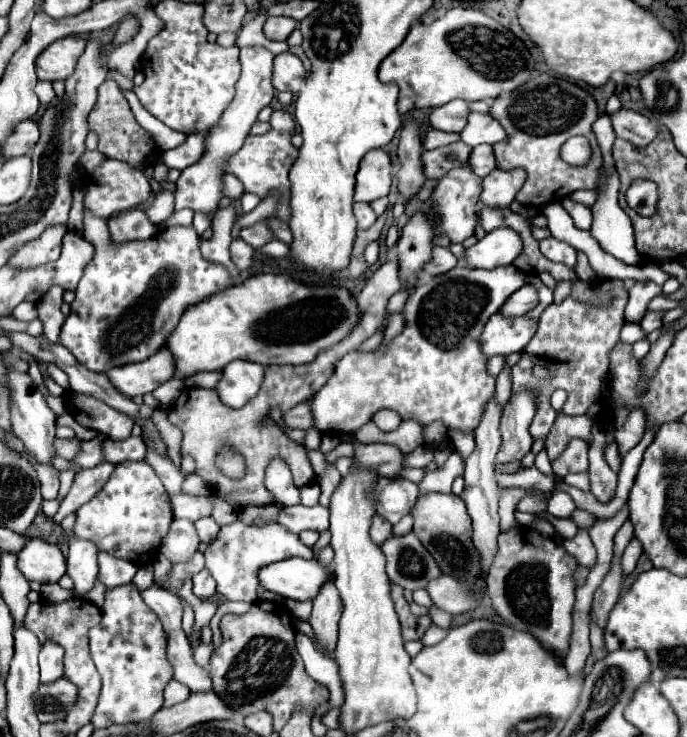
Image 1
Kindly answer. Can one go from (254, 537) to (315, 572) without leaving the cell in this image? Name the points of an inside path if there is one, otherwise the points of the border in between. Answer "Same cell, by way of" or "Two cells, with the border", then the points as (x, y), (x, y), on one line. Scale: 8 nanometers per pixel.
Two cells, with the border (261, 588), (259, 573), (267, 565), (293, 557), (312, 559), (315, 556)

